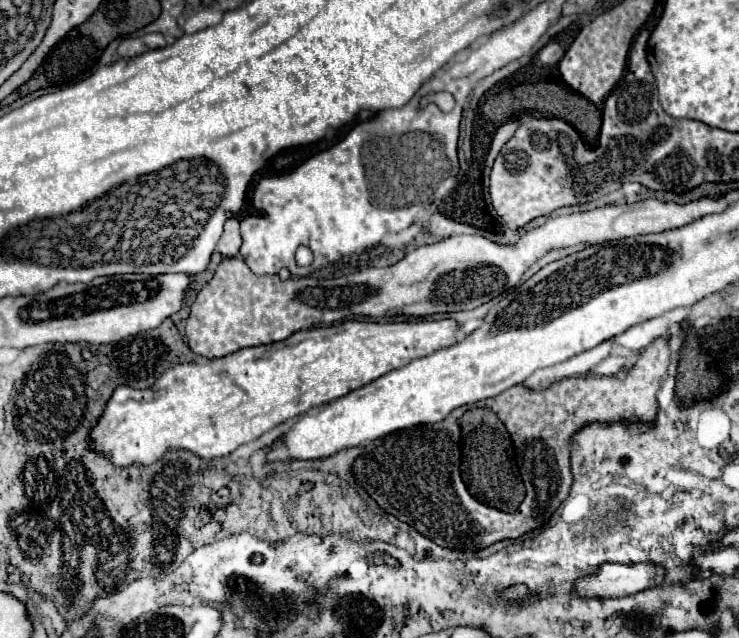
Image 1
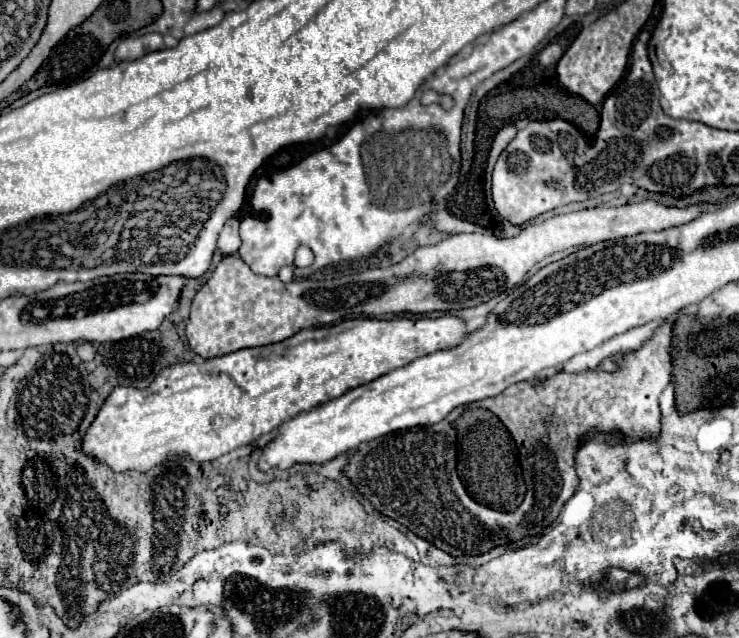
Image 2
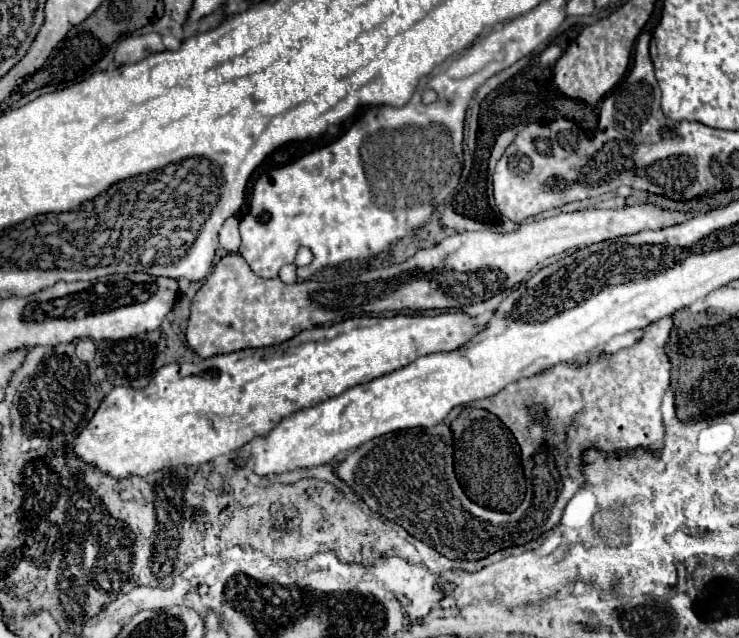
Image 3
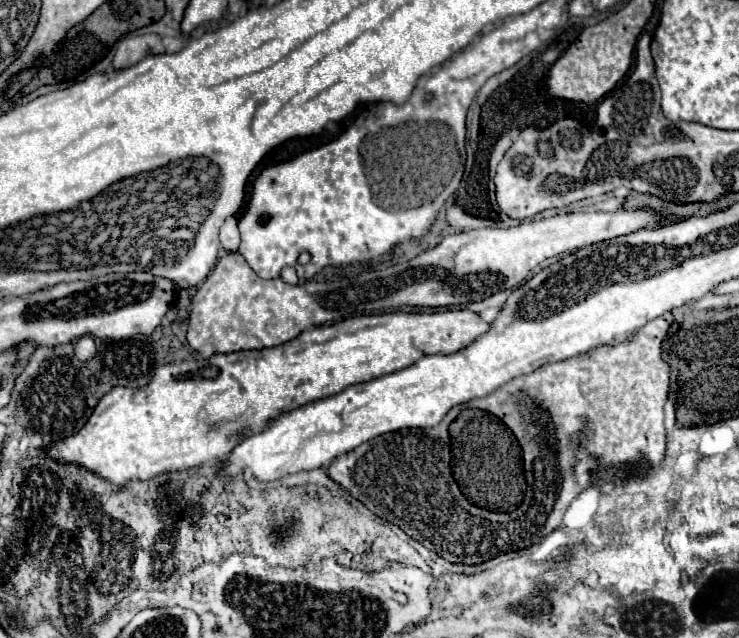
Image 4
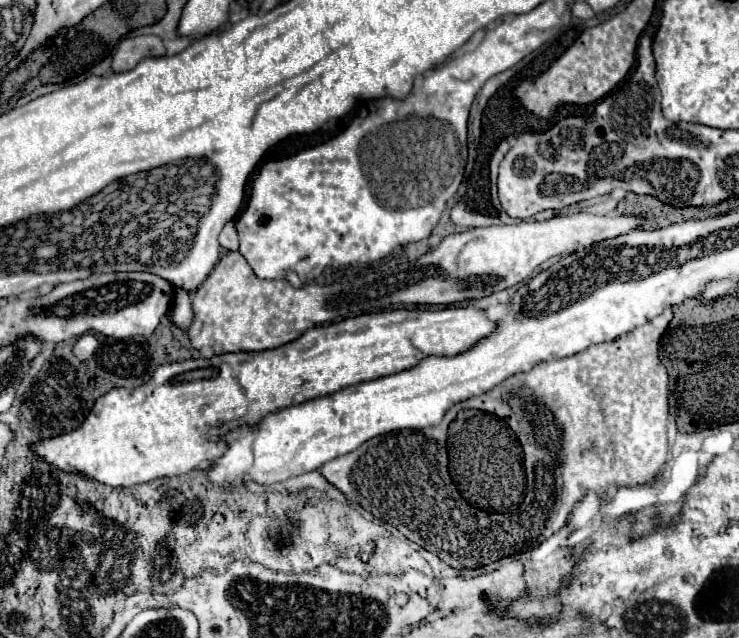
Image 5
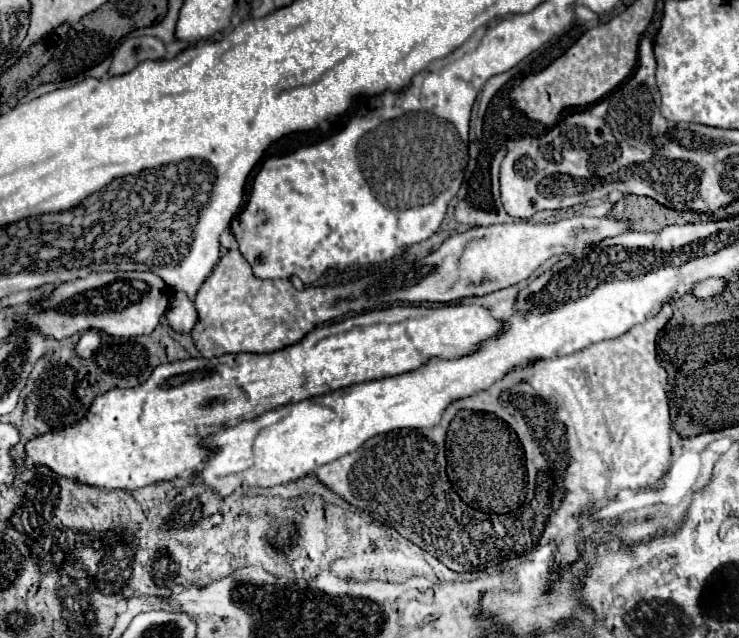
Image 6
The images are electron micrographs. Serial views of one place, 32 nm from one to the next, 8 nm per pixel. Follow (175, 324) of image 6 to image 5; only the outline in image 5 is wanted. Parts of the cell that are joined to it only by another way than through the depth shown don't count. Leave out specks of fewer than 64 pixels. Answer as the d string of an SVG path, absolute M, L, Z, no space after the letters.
M176 290L174 300L172 300L172 310L170 310L170 320L180 330L190 328L190 324L194 320L194 312L192 312L192 300L190 300L188 292Z

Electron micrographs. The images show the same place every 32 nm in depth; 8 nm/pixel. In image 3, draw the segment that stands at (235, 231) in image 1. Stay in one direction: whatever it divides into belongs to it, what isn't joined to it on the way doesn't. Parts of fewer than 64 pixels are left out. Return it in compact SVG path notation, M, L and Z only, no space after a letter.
M232 216L224 222L220 230L220 246L226 252L238 252L240 248L240 234L238 234L238 220Z

